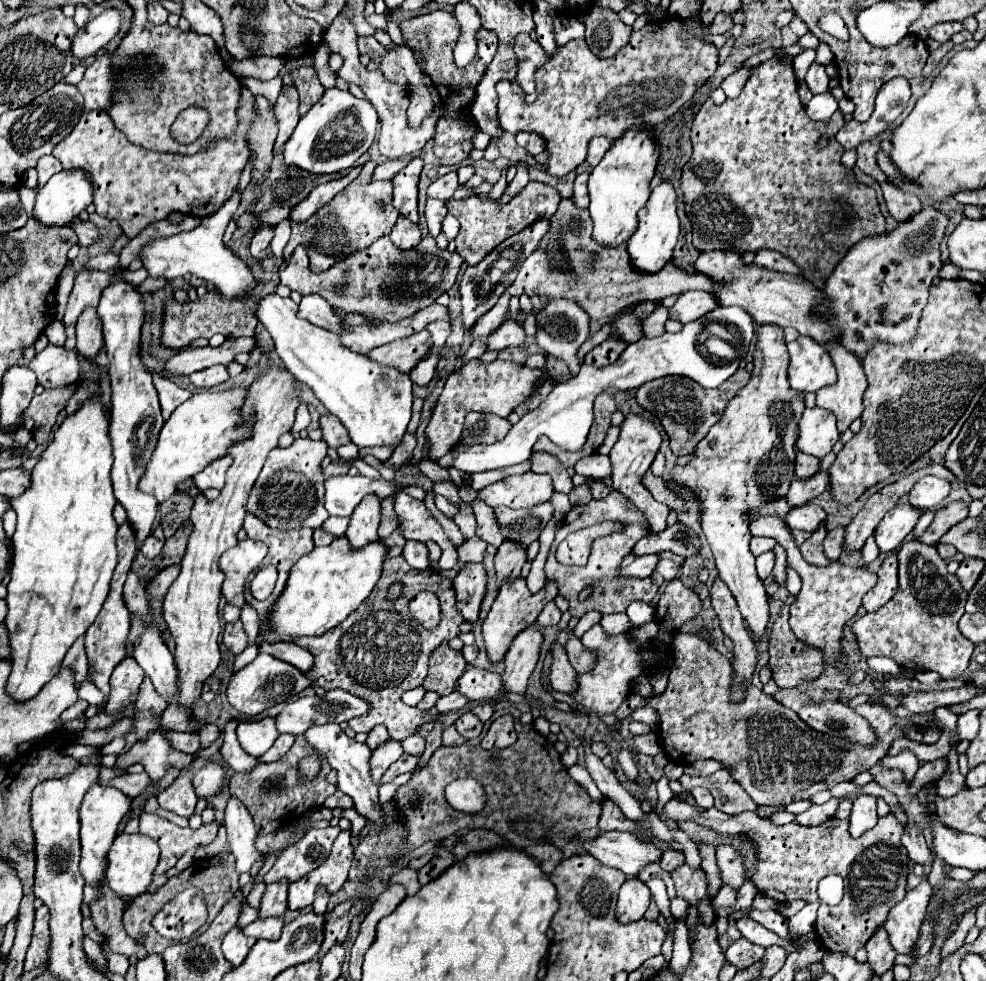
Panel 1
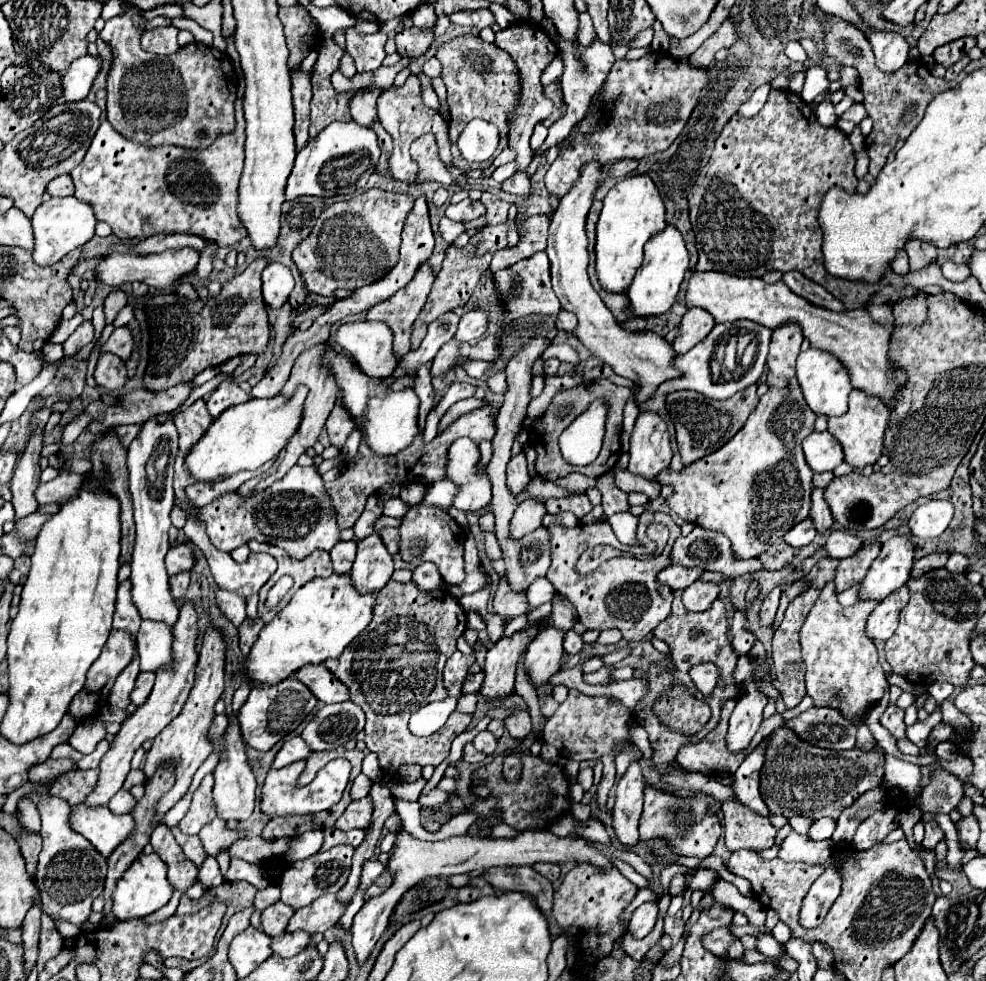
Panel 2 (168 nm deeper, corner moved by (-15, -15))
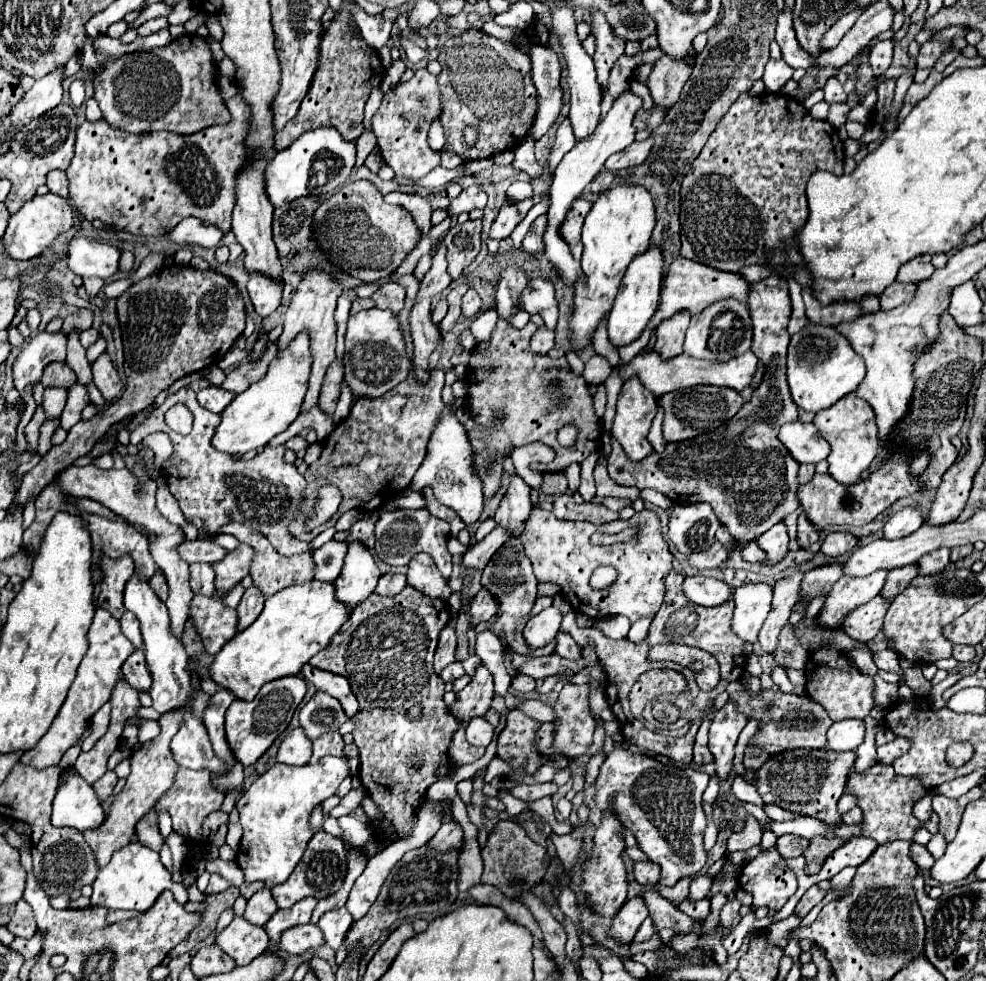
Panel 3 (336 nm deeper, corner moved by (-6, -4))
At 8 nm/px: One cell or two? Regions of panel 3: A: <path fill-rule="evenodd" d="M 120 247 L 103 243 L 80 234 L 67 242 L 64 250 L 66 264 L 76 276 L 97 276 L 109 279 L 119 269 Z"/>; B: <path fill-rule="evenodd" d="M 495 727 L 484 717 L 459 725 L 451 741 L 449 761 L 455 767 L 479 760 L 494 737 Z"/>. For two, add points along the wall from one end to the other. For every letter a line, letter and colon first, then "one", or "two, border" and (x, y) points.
A: one
B: two, border (466, 725), (465, 737), (473, 745), (481, 746), (484, 749)

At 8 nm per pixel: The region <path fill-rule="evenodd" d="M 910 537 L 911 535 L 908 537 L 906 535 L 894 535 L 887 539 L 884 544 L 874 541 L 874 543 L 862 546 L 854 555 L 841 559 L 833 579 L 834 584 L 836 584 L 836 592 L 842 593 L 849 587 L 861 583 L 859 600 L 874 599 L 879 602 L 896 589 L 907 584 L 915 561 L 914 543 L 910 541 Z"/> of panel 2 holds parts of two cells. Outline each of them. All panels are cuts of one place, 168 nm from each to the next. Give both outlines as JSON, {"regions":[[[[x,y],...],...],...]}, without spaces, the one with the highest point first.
{"regions":[[[[894,535],[882,544],[880,554],[873,561],[868,574],[861,581],[859,600],[874,599],[879,602],[890,595],[890,593],[893,593],[893,591],[896,591],[896,589],[907,584],[908,578],[911,577],[912,567],[915,561],[914,543],[910,541],[910,537],[911,535],[908,535],[908,537],[906,535]]],[[[874,541],[874,543],[862,546],[854,555],[841,559],[833,579],[836,592],[839,594],[857,583],[860,584],[881,549],[882,543]]]]}

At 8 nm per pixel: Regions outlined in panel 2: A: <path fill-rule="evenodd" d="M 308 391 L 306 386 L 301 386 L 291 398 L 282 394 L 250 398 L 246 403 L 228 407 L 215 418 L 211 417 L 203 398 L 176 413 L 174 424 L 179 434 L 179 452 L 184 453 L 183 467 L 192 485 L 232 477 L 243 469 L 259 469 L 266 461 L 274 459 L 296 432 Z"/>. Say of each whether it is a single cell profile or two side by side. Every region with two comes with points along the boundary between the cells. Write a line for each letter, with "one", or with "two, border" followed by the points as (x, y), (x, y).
A: two, border (213, 418), (199, 436), (184, 453)

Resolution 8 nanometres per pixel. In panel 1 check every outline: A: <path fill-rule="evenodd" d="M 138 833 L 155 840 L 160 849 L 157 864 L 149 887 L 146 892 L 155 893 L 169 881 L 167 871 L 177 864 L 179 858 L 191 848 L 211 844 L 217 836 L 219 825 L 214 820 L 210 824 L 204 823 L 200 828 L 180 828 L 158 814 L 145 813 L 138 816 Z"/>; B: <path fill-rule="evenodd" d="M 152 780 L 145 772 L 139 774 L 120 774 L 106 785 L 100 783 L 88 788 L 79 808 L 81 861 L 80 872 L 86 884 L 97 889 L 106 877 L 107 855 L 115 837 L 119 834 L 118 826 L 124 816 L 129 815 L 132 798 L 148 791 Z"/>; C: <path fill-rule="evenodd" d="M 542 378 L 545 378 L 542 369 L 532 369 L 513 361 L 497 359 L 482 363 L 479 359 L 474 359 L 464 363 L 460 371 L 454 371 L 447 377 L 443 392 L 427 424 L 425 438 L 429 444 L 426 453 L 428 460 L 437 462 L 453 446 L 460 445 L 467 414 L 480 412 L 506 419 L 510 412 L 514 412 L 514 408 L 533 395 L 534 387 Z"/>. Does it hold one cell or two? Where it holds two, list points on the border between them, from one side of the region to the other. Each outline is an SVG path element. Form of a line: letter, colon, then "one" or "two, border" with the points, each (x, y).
A: one
B: two, border (105, 786), (116, 787), (131, 798)
C: one

